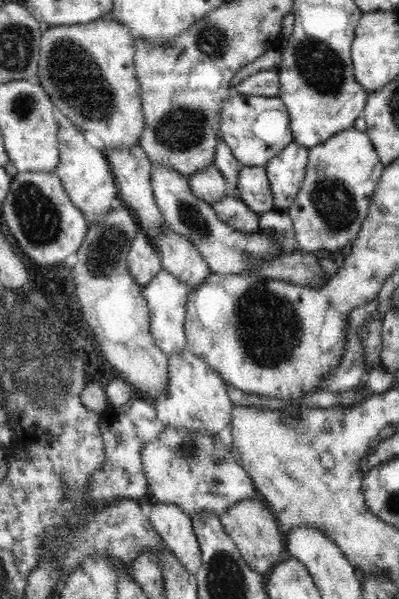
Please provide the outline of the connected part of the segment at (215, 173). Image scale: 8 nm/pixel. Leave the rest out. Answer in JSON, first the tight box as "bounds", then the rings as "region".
{"bounds":[189,165,230,206],"region":[[[215,165],[191,174],[189,185],[195,197],[209,206],[213,206],[213,203],[221,201],[223,197],[230,193],[227,181]]]}

